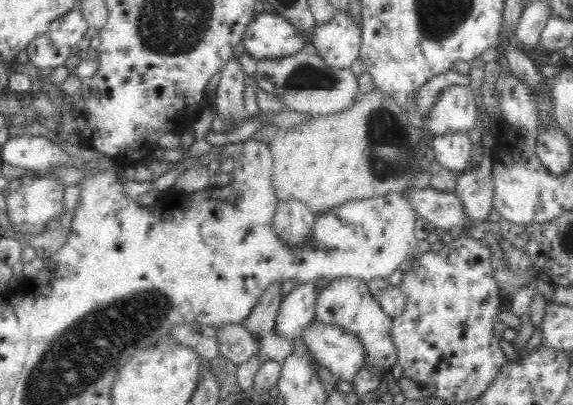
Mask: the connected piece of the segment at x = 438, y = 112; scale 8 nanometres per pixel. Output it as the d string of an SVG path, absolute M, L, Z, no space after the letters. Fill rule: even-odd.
M450 86L441 91L428 117L429 130L433 135L451 132L467 132L477 121L475 93L470 86Z

